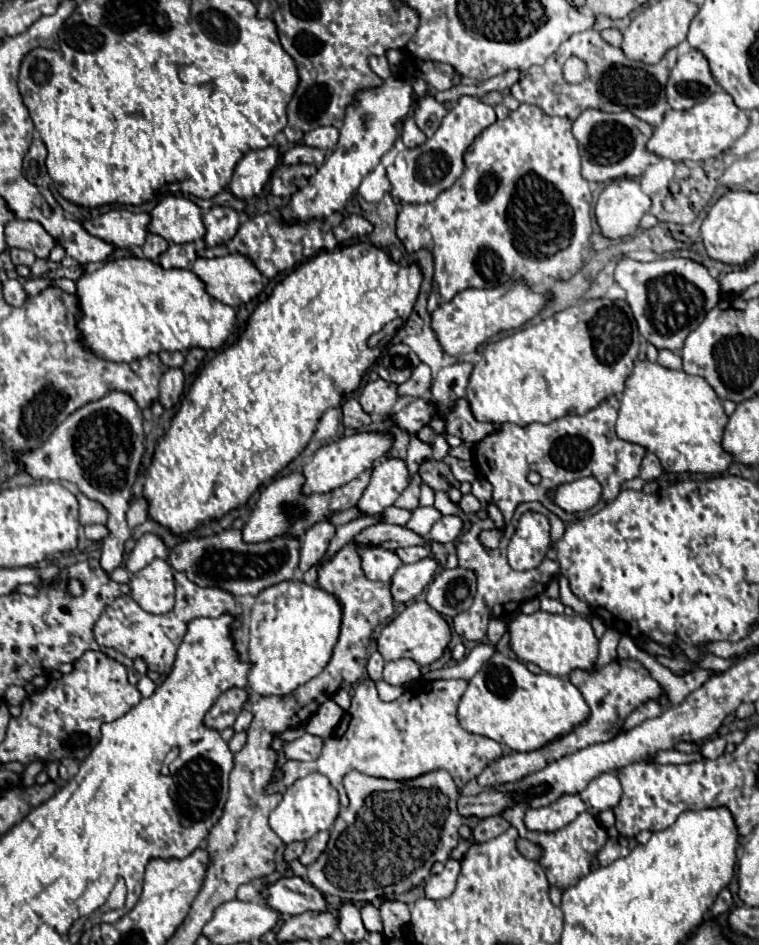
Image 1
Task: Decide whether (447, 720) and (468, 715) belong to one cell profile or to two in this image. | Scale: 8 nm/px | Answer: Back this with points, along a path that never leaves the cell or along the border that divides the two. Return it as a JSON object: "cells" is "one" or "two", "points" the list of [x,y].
{"cells":"two","points":[[468,681],[467,689],[458,705],[457,716],[459,724],[467,732],[492,738],[504,747]]}

